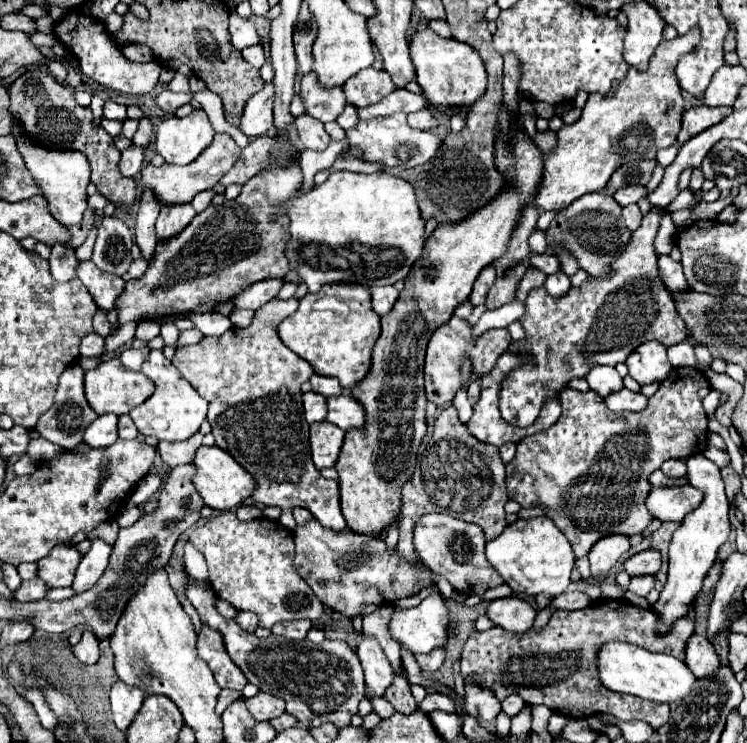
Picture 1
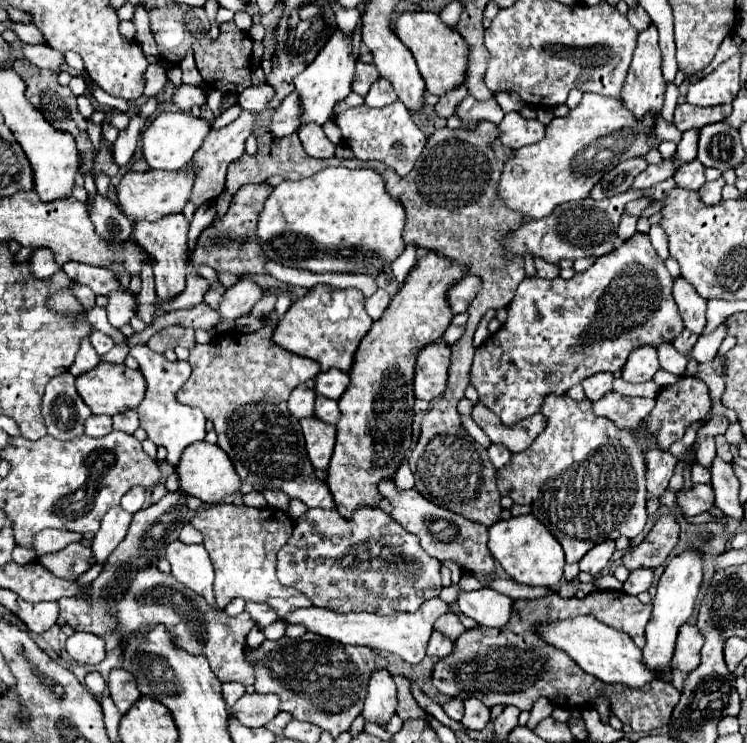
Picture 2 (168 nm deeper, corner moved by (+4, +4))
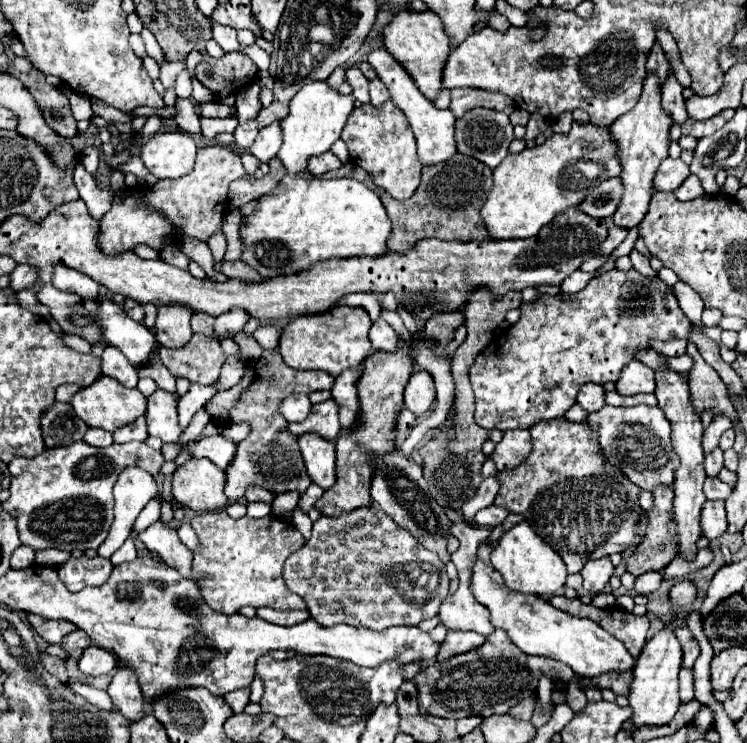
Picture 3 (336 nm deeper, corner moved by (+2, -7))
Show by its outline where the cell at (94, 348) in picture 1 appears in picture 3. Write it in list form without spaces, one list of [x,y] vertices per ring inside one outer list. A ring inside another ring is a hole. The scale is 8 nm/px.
[[[108,346],[102,354],[102,374],[118,380],[126,388],[136,388],[138,384],[138,372],[128,364],[124,354],[118,352],[118,348]]]

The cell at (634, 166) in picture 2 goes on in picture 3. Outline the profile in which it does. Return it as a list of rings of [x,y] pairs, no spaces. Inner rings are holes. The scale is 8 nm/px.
[[[620,178],[604,180],[592,192],[588,192],[588,196],[584,196],[578,208],[592,218],[610,218],[616,212],[616,204],[620,202],[620,192],[624,192]]]

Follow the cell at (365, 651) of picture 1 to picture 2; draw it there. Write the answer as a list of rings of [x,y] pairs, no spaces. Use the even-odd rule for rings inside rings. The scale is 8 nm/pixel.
[[[386,669],[372,671],[368,683],[368,695],[364,701],[364,719],[376,725],[384,725],[396,713],[396,685]]]

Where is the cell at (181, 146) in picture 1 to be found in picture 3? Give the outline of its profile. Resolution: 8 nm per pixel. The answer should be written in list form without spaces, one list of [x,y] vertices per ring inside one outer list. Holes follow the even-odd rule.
[[[158,132],[146,140],[140,158],[156,178],[180,178],[194,166],[196,150],[194,138],[186,132]]]

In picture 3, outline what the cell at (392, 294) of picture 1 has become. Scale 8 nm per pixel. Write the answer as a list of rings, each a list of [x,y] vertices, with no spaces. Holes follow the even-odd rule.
[[[382,318],[372,324],[370,342],[372,342],[372,348],[380,350],[380,352],[396,352],[398,350],[398,336],[392,330],[392,326],[388,322],[384,322]]]

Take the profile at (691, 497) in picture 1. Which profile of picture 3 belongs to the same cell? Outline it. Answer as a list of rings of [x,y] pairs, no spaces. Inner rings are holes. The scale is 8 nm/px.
[[[706,500],[702,510],[702,530],[708,540],[720,538],[728,528],[726,510],[722,500]]]

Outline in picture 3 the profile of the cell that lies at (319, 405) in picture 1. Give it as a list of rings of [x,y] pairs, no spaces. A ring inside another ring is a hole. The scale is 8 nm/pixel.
[[[290,394],[288,398],[284,398],[284,402],[280,404],[278,412],[288,420],[288,422],[302,422],[308,414],[310,414],[310,400],[306,394]]]

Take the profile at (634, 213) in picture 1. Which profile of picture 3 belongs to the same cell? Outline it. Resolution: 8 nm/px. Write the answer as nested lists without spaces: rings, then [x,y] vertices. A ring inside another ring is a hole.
[[[632,250],[630,260],[632,260],[632,264],[634,264],[634,270],[638,270],[642,276],[648,276],[648,278],[656,278],[656,276],[658,276],[658,272],[652,270],[648,258],[644,258],[638,250]]]

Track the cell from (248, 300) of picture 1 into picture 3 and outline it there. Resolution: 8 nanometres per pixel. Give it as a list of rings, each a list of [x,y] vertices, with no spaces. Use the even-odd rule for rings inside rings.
[[[234,308],[232,312],[226,312],[224,316],[218,316],[214,322],[214,332],[218,338],[234,338],[236,332],[240,332],[244,328],[244,324],[248,322],[248,314],[240,312],[238,308]]]

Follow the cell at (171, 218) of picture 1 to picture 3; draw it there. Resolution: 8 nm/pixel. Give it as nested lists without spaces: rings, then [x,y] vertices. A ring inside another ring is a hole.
[[[176,306],[158,308],[158,318],[156,318],[158,344],[166,348],[184,348],[194,334],[190,328],[190,316],[192,312],[184,312],[184,308]]]

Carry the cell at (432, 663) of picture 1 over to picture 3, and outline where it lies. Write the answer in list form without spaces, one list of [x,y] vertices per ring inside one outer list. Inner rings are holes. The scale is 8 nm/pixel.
[[[448,632],[446,640],[440,646],[440,654],[436,660],[448,660],[450,656],[470,652],[486,642],[484,636],[478,636],[476,632]]]

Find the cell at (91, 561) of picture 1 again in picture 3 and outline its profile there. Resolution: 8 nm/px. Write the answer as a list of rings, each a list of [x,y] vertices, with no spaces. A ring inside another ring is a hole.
[[[124,468],[114,484],[114,524],[106,542],[98,548],[98,556],[110,558],[130,536],[130,528],[142,508],[158,494],[156,480],[142,468]]]

